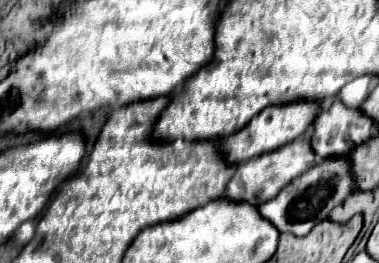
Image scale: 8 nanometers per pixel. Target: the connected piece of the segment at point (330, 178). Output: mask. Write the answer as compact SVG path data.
M328 157L318 165L310 167L310 171L302 173L298 179L292 179L274 199L260 205L260 215L278 227L280 233L292 233L296 237L304 237L316 223L328 217L328 213L340 205L354 191L354 179L350 175L346 157Z

